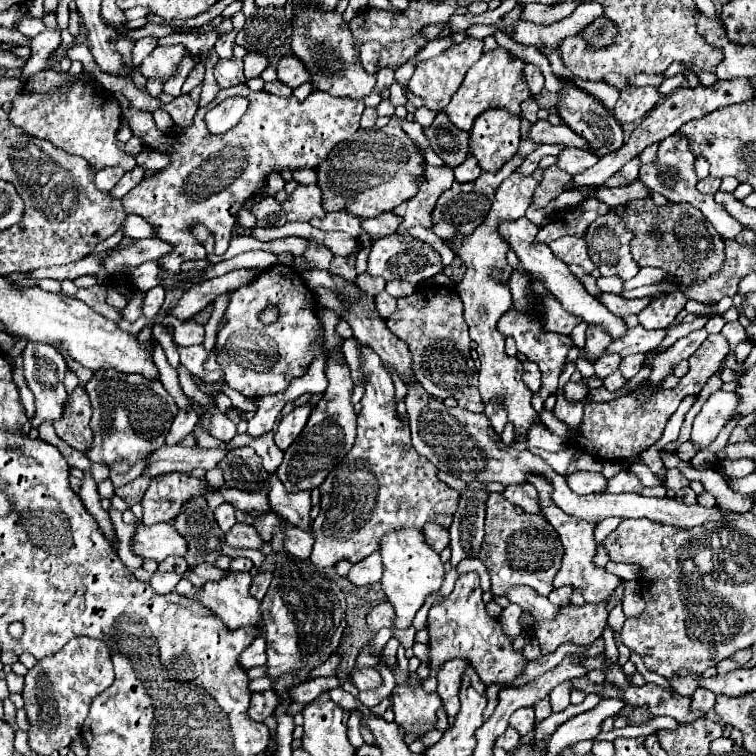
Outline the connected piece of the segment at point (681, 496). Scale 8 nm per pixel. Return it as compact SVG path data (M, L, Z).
M681 488L677 494L675 494L675 500L677 502L683 502L687 506L697 506L697 494L691 490L691 488Z

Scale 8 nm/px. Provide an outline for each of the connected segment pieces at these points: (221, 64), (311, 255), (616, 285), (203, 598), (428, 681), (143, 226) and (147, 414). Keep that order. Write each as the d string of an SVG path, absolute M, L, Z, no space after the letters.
M237 58L219 60L215 66L215 80L219 82L221 88L229 88L229 86L245 82L243 60L237 60Z
M311 244L309 250L303 254L313 268L321 268L321 270L327 270L329 268L329 262L333 258L331 250L325 248L325 246L319 246L319 244Z
M597 278L597 286L601 292L611 292L611 294L621 294L623 292L623 280L621 278Z
M227 570L221 580L207 580L193 598L215 612L229 628L255 626L261 622L259 602L251 596L251 574Z
M461 574L455 590L441 604L429 610L429 676L423 680L425 692L435 692L437 688L437 670L449 658L465 658L477 670L481 682L485 686L499 684L509 686L527 666L527 658L523 652L513 650L513 640L503 632L499 618L493 618L485 610L485 602L481 600L479 574Z
M127 216L123 222L123 232L125 236L133 236L133 238L151 238L155 236L155 228L141 216Z
M115 368L99 370L85 384L93 404L93 446L89 448L91 462L109 462L111 482L115 488L141 476L145 462L141 456L153 448L163 446L165 434L179 408L173 396L163 388L161 380L147 380L143 374L123 374Z

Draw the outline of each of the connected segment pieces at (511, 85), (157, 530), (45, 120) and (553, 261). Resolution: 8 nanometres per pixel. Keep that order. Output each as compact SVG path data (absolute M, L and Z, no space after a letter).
M497 46L495 50L489 50L481 56L481 60L477 64L473 64L461 84L461 88L455 92L455 96L451 98L449 106L445 108L445 112L449 114L449 118L453 120L453 124L461 130L471 130L473 120L477 118L477 114L481 114L483 110L489 110L493 106L497 108L507 108L513 114L521 114L519 104L531 96L529 86L525 82L525 60L513 56L507 48Z
M169 522L153 526L139 524L133 536L131 550L143 560L163 562L167 556L185 556L187 542Z
M77 82L65 90L65 94L53 94L41 98L39 94L19 94L13 100L9 118L15 126L21 126L29 136L37 136L53 142L73 156L85 158L97 170L107 166L121 166L125 172L133 170L135 158L129 156L117 142L117 130L121 126L121 108L111 96L95 94L87 82Z
M525 216L519 218L519 220L513 220L513 222L505 222L505 226L503 226L503 234L505 234L505 238L509 238L509 246L519 256L523 268L529 270L537 280L541 280L543 286L551 294L557 296L557 300L563 304L565 310L569 310L571 314L579 316L581 320L585 320L591 326L601 326L613 340L623 338L627 334L625 320L619 318L619 316L615 316L615 314L611 314L597 298L589 296L587 290L583 288L583 284L571 274L571 270L567 268L567 264L561 262L561 260L557 260L557 258L553 258L553 252L549 250L549 246L541 246L541 244L535 244L533 242L533 236L537 236L537 230L539 228L529 218L525 218Z

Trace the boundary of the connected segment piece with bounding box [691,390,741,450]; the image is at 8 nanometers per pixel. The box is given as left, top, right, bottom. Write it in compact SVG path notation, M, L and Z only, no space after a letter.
M717 390L709 396L709 400L699 412L699 418L695 418L691 430L691 440L699 450L707 448L717 438L717 434L721 432L721 428L725 428L739 404L741 398L735 392Z

